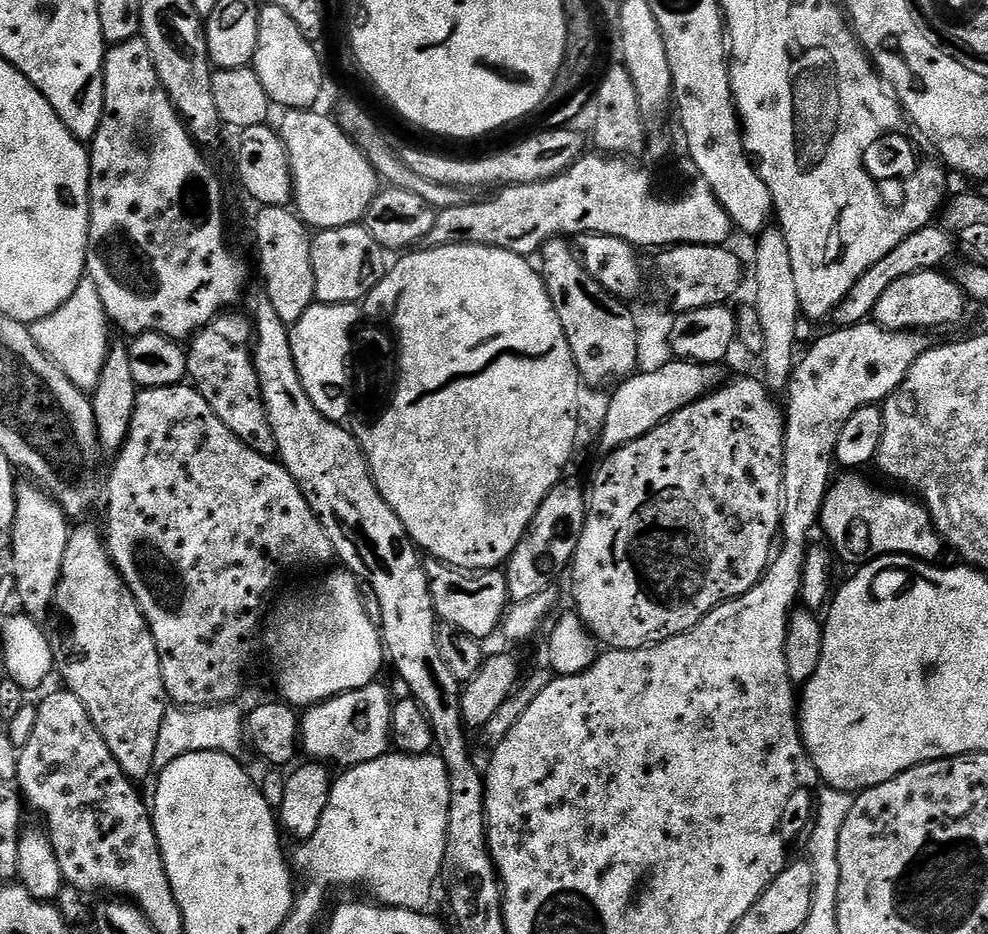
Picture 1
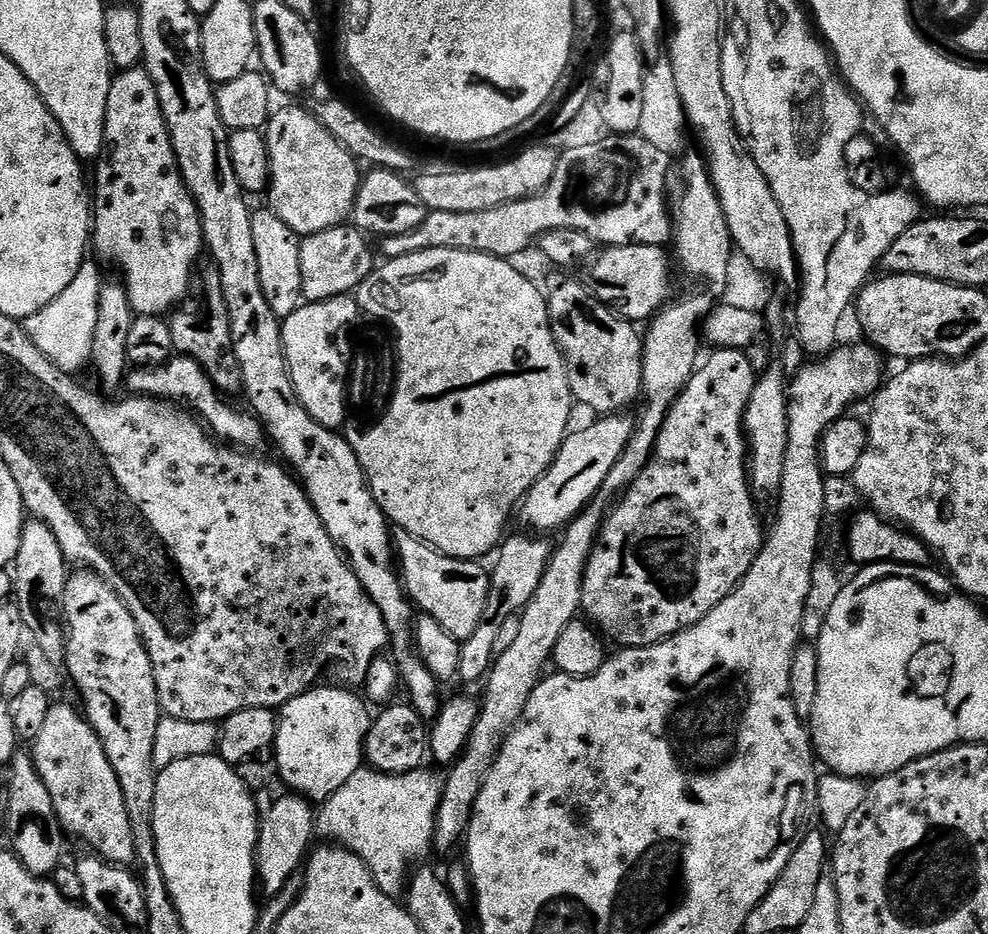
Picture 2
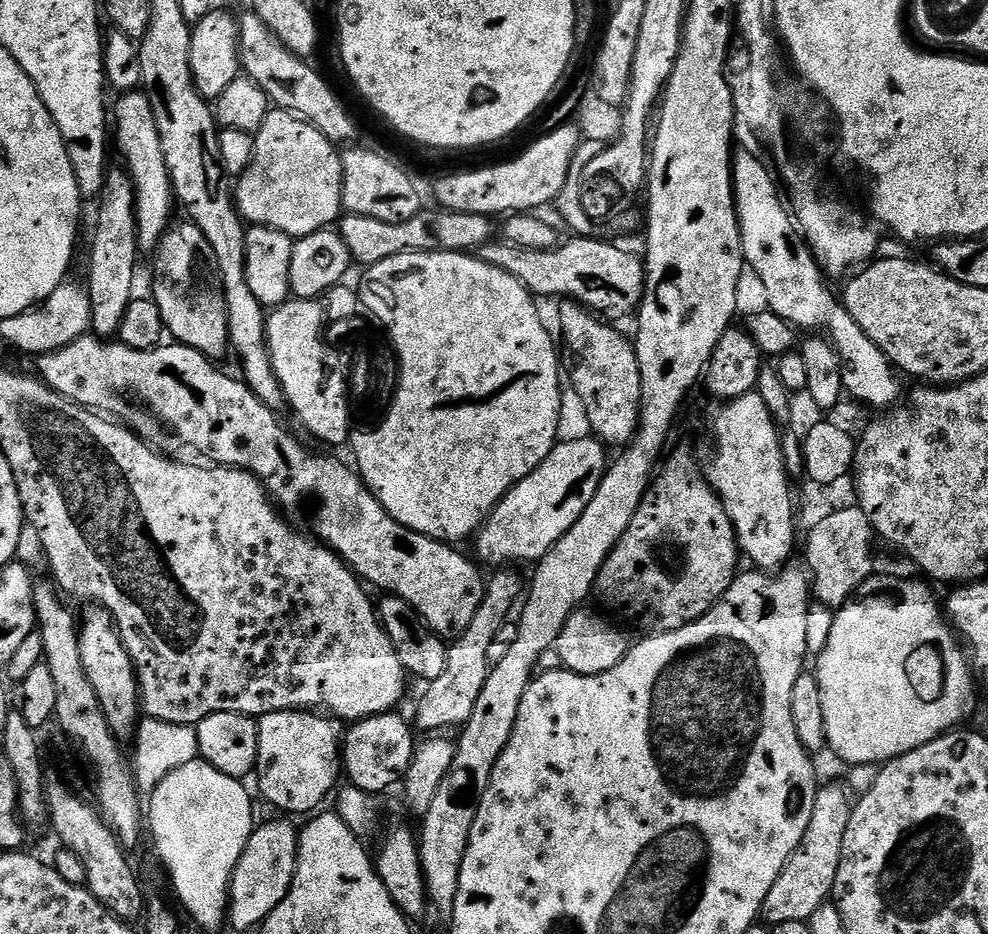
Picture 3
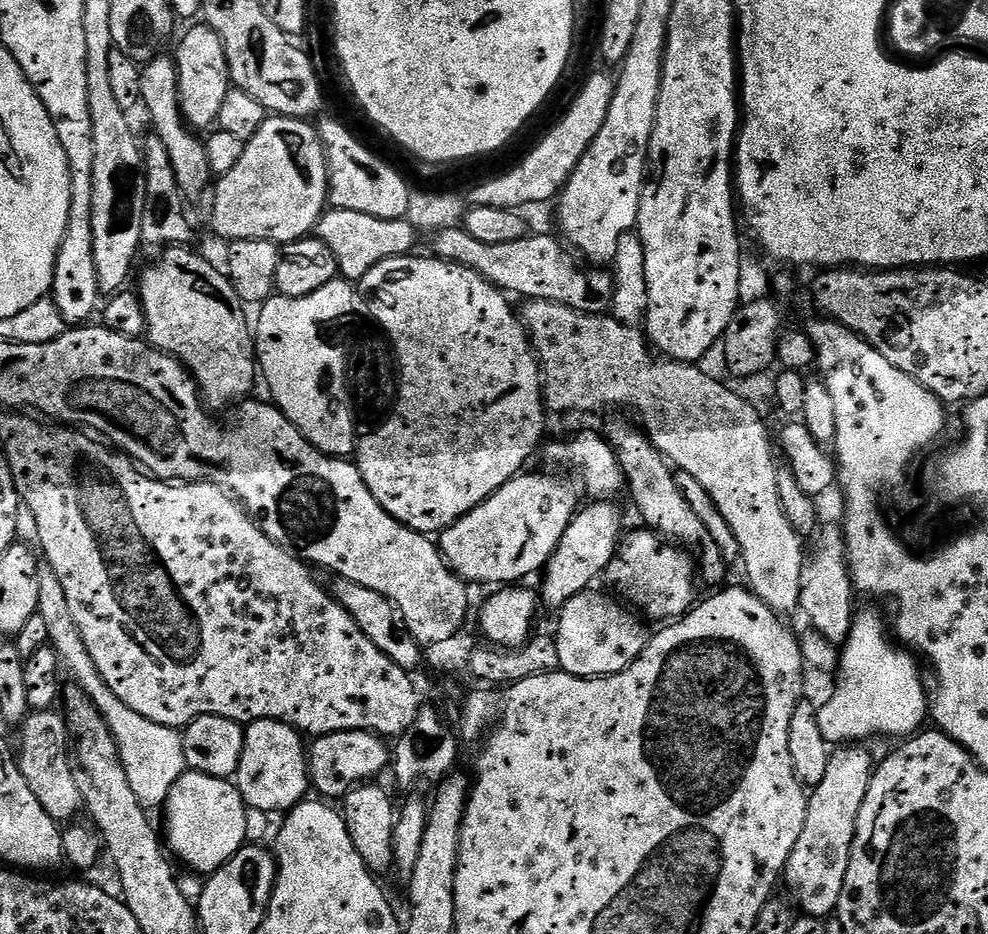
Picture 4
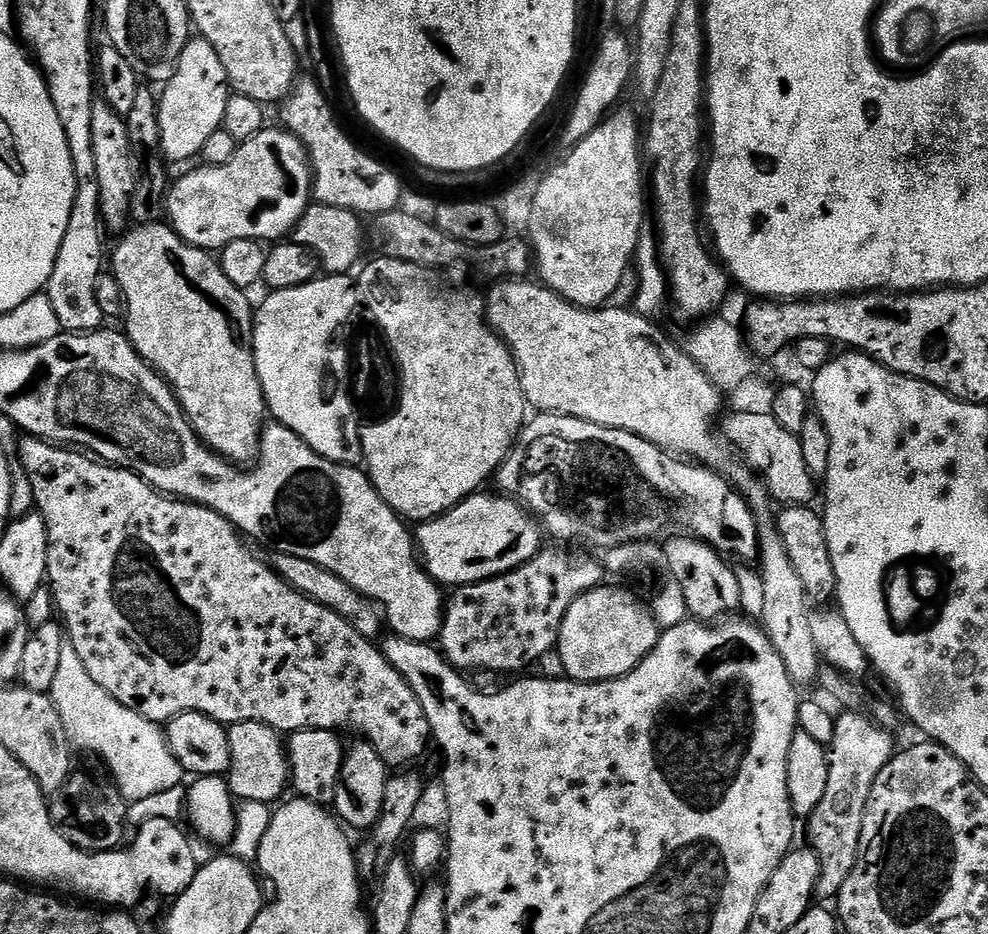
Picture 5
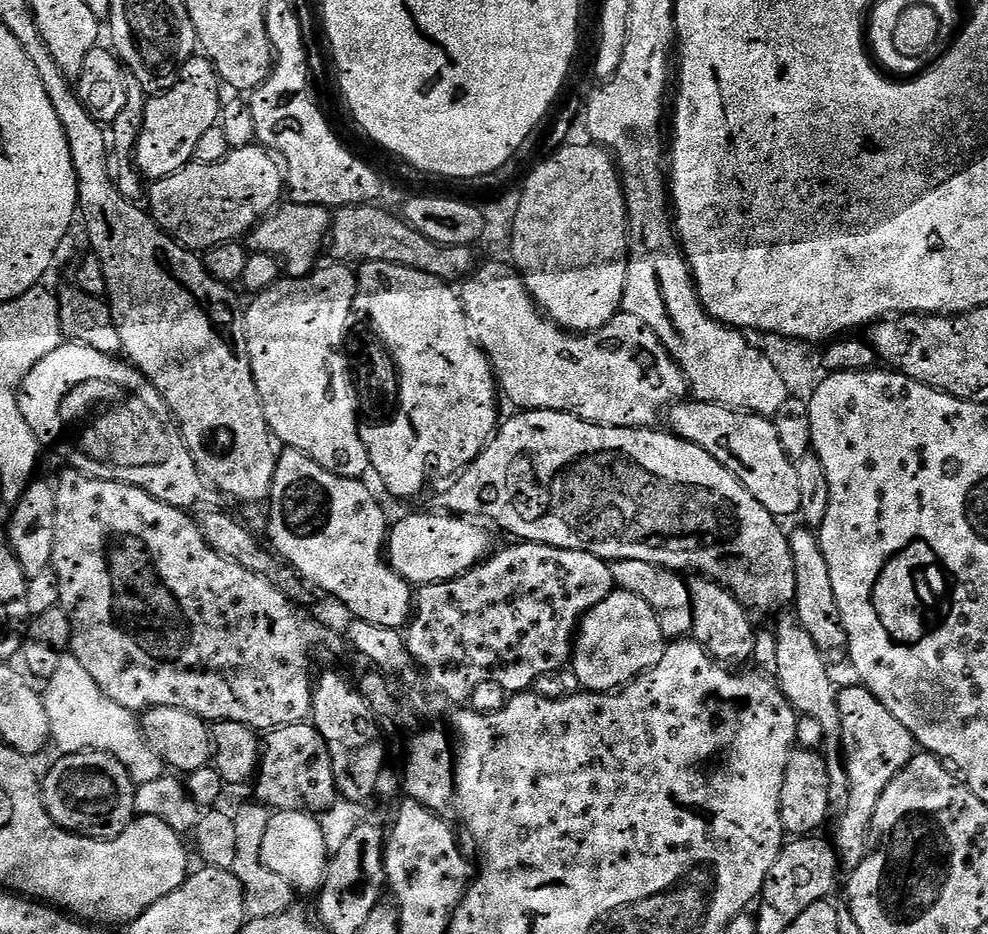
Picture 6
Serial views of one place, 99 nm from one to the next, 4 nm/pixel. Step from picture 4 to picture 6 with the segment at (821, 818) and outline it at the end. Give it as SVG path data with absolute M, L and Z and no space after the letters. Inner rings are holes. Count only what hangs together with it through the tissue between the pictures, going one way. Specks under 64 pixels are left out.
M859 686L856 688L839 689L836 701L840 711L840 726L844 752L846 757L846 771L848 774L848 803L843 809L844 821L840 824L840 840L838 852L843 857L842 864L848 870L854 870L860 865L861 857L865 855L866 847L860 840L870 836L872 814L876 810L876 803L894 777L909 764L918 754L916 737L870 689Z

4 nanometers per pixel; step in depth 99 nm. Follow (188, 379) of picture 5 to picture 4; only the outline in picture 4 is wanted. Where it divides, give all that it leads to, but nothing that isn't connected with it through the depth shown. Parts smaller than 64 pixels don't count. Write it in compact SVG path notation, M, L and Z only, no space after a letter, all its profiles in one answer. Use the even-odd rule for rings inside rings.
M188 246L166 248L141 274L138 295L148 327L146 340L151 347L175 356L191 372L205 401L240 402L256 380L258 384L254 328L232 281L192 250Z

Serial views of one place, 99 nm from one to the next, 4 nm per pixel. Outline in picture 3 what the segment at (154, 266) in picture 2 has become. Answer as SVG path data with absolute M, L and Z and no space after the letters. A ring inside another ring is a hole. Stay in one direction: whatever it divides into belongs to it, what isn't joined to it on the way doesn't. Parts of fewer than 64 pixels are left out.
M143 91L125 92L116 104L114 118L114 144L120 147L123 167L132 178L136 191L136 237L141 249L152 250L160 243L160 235L168 229L174 208L172 179L166 170L162 154L162 142L158 138L158 126L154 122L154 110Z

